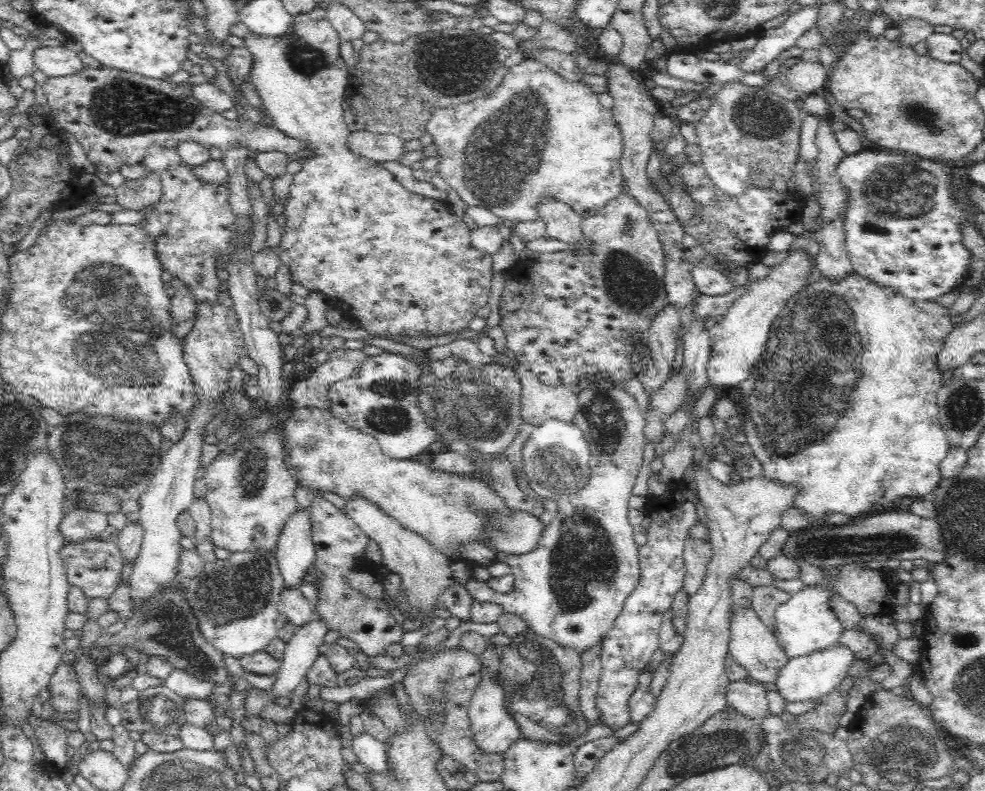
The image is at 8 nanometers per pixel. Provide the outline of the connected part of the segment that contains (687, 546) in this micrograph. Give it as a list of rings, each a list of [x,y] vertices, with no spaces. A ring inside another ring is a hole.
[[[688,536],[684,541],[685,575],[683,578],[683,591],[688,596],[696,594],[700,586],[702,586],[711,556],[710,545],[704,539],[692,539]]]

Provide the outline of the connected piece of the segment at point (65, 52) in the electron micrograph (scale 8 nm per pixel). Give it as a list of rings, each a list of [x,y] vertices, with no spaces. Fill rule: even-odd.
[[[39,46],[32,54],[34,67],[48,77],[61,77],[82,72],[82,61],[78,53],[64,46]]]

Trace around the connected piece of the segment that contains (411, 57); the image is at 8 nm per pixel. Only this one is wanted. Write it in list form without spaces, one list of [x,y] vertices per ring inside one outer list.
[[[458,25],[456,28],[446,28],[442,32],[428,32],[428,34],[422,34],[422,36],[416,36],[411,38],[406,38],[404,42],[400,44],[392,44],[391,42],[386,42],[386,40],[380,40],[378,38],[375,42],[367,44],[365,43],[360,51],[360,60],[355,63],[349,69],[349,82],[345,88],[343,104],[343,115],[346,121],[346,126],[349,127],[351,132],[354,131],[368,131],[378,134],[393,134],[402,139],[414,140],[426,138],[426,126],[429,124],[430,118],[433,116],[437,110],[449,109],[452,106],[465,105],[468,102],[476,100],[485,94],[486,88],[492,82],[496,70],[500,68],[500,65],[508,56],[510,56],[512,50],[501,47],[497,41],[494,40],[491,34],[481,34],[480,30],[473,31],[469,29],[467,25]]]

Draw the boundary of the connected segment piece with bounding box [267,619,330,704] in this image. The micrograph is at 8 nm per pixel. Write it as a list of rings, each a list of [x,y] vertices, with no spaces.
[[[318,619],[297,628],[285,646],[278,678],[268,695],[268,704],[276,704],[278,698],[286,698],[307,678],[314,660],[320,656],[318,646],[324,644],[324,636],[330,628]]]

